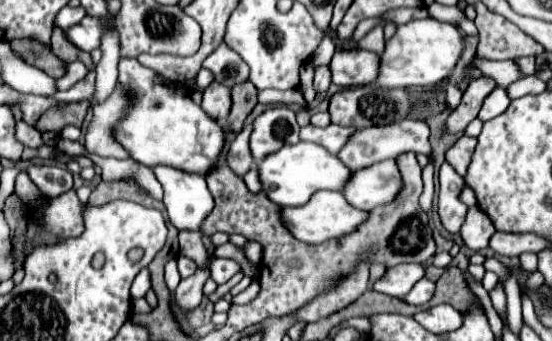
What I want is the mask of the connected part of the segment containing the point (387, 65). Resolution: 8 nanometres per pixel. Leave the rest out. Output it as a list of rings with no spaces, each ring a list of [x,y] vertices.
[[[421,18],[397,26],[393,38],[385,40],[385,50],[379,56],[381,60],[375,84],[383,88],[433,86],[453,72],[453,68],[461,58],[461,52],[463,52],[463,38],[453,24],[445,24],[435,18]]]

